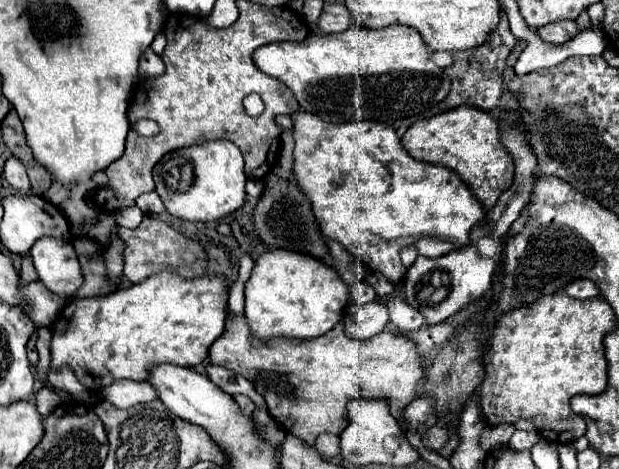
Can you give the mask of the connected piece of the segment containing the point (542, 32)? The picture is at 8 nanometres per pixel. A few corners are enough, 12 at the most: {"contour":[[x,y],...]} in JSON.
{"contour":[[573,20],[539,28],[549,44],[563,44],[577,34]]}

